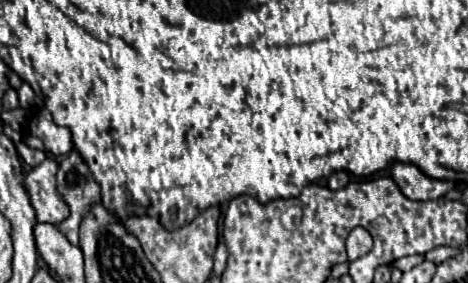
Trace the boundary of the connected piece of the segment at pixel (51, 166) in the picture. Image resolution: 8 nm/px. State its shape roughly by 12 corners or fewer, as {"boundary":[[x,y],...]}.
{"boundary":[[57,162],[27,172],[25,186],[37,222],[57,226],[69,218],[57,194]]}

